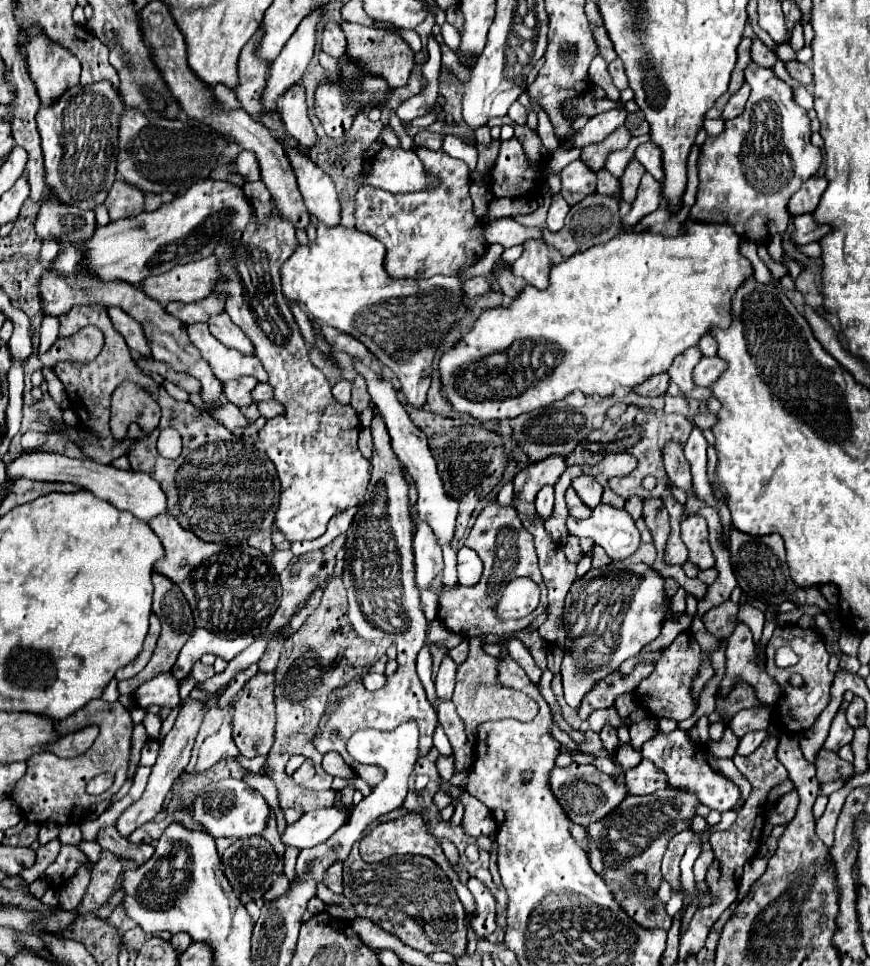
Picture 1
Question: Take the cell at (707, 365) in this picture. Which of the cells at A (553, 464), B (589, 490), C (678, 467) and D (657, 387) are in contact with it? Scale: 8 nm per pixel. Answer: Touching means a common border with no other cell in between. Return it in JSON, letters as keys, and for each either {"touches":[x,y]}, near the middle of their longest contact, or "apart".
{"A":"apart","B":"apart","C":"apart","D":"apart"}

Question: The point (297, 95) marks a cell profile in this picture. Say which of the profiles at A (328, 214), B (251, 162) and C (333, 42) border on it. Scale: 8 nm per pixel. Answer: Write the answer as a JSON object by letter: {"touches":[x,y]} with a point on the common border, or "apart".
{"A":{"touches":[303,146]},"B":"apart","C":"apart"}

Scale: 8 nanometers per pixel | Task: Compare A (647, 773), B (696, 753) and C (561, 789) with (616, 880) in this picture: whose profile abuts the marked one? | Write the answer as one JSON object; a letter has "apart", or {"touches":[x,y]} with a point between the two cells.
{"A":{"touches":[647,794]},"B":{"touches":[685,792]},"C":{"touches":[608,813]}}

